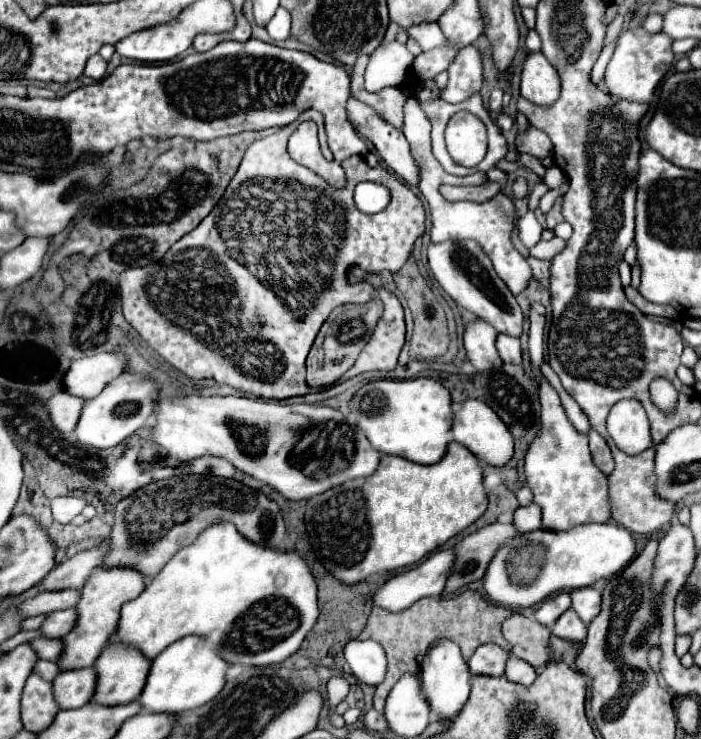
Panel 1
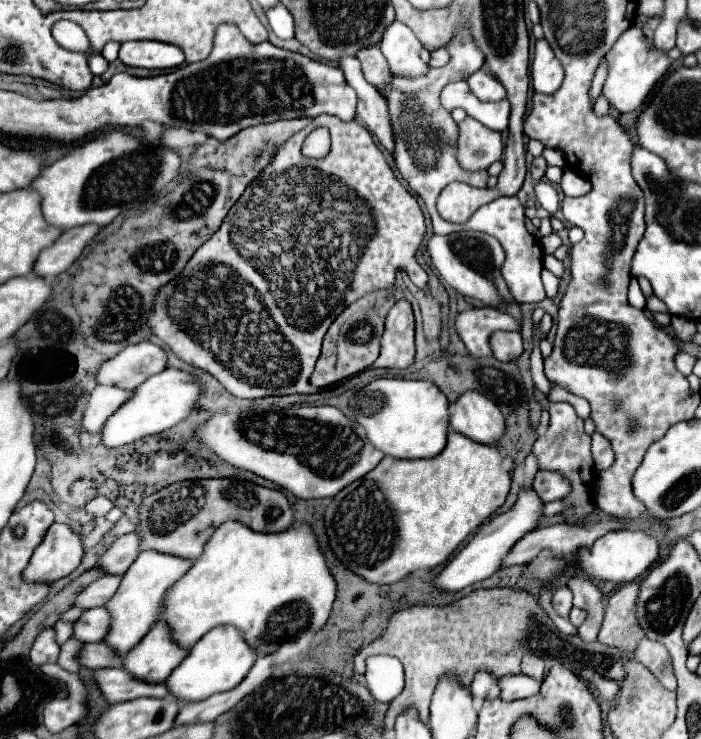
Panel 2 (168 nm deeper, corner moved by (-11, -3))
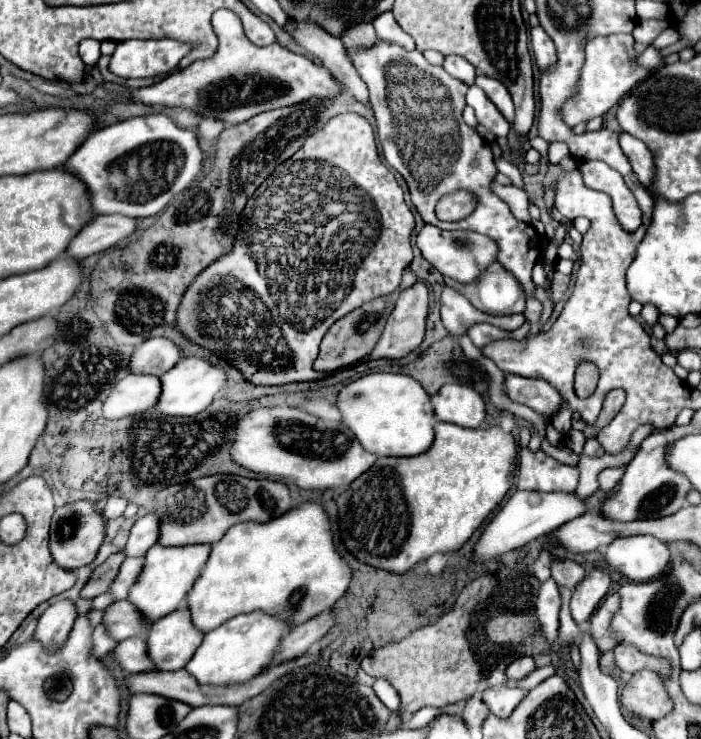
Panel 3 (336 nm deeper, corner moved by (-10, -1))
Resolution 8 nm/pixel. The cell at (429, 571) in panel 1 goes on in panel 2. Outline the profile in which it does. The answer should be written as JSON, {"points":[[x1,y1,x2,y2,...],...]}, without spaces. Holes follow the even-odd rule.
{"points":[[521,488,519,498,515,502,515,506,503,514,497,514,495,518,491,518,489,522,485,522,479,528,479,534,475,534,465,548,449,560,447,568,435,578,435,586,441,590,449,590,449,592,459,592,465,586,471,586,475,582,481,582,489,576,493,576,501,564,503,558,509,554,509,550,529,532,533,532,535,528,539,528,543,520,543,500,537,496,537,492,533,488]]}

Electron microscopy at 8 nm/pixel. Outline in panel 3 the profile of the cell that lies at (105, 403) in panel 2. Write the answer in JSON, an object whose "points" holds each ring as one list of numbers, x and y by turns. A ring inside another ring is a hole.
{"points":[[128,374,102,402,106,420,120,420,150,410,160,396,160,380,150,374]]}

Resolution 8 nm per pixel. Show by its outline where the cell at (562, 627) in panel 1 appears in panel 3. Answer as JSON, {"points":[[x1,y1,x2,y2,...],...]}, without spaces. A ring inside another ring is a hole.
{"points":[[592,570,586,580,582,580,576,590,572,592,572,600,570,600,570,610,572,610,572,618,578,626,582,626,584,622,588,622,588,618,592,616,592,612,596,610,598,602,604,598,604,594,610,588,610,576,602,570]]}

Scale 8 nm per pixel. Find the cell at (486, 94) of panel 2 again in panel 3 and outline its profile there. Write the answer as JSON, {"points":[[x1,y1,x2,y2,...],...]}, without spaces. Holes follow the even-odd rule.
{"points":[[480,74,480,76,476,76,474,84,486,92,486,96,498,106,498,110,506,116,508,122,514,122,514,104,512,104,512,98,510,98,510,94,502,82,498,82,496,78]]}

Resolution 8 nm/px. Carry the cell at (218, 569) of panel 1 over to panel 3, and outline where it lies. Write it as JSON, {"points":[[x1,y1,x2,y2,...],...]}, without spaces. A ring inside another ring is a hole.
{"points":[[304,502,298,508,266,522,242,522,226,530,186,596,192,624,210,632,238,614,262,610,298,626,332,608,346,592,352,570,334,548,330,522,324,508]]}

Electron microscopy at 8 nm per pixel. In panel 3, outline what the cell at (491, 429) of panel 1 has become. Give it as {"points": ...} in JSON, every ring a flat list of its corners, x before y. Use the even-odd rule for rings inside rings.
{"points":[[446,384,442,390,432,396,434,412,440,422,458,424,464,428,480,428,486,418,486,402,470,386]]}

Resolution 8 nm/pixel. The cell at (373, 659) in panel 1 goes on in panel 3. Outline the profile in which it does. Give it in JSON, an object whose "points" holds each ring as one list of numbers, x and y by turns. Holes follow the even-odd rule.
{"points":[[376,678,376,682,374,682,372,688,374,688,376,696,384,702,384,706,388,706,392,712,398,712,400,698,398,698,398,692,394,690,394,686,390,686,388,678]]}

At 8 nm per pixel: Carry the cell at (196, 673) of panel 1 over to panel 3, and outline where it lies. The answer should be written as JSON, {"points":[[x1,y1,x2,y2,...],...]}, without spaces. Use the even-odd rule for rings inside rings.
{"points":[[252,612,252,614,240,614,216,630,204,634,204,640,200,648,194,652,192,660,186,664,186,672,196,678,198,684,212,684,212,686,230,686,238,682,248,682,258,672,264,670,264,666,270,662,272,654,278,650,282,634,288,632,288,628,264,614,264,612]]}

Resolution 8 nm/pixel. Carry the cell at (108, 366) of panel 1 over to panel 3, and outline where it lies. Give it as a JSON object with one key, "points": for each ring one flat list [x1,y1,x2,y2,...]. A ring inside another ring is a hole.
{"points":[[150,338,138,344,128,362,132,374,154,374,162,376,180,358,180,350,166,338]]}

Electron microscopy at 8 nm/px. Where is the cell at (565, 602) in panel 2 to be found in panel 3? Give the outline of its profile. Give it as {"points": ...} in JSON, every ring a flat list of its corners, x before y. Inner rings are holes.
{"points":[[550,578,540,586,540,594,536,602,536,616,540,620,540,628,544,630,550,642,558,638,558,610,560,610,558,584]]}

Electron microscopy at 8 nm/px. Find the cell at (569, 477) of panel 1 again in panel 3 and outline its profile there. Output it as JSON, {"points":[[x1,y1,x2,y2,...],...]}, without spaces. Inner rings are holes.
{"points":[[508,374,506,392,508,392,510,400,526,404,544,416,554,416,560,410,562,398,560,398,558,390,545,380]]}

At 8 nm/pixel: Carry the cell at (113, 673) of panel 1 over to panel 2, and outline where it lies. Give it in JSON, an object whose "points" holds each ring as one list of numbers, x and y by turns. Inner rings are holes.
{"points":[[159,620,147,636,123,656,123,668,151,684,165,682,171,672,183,662,189,650,173,640,173,630,167,622]]}

